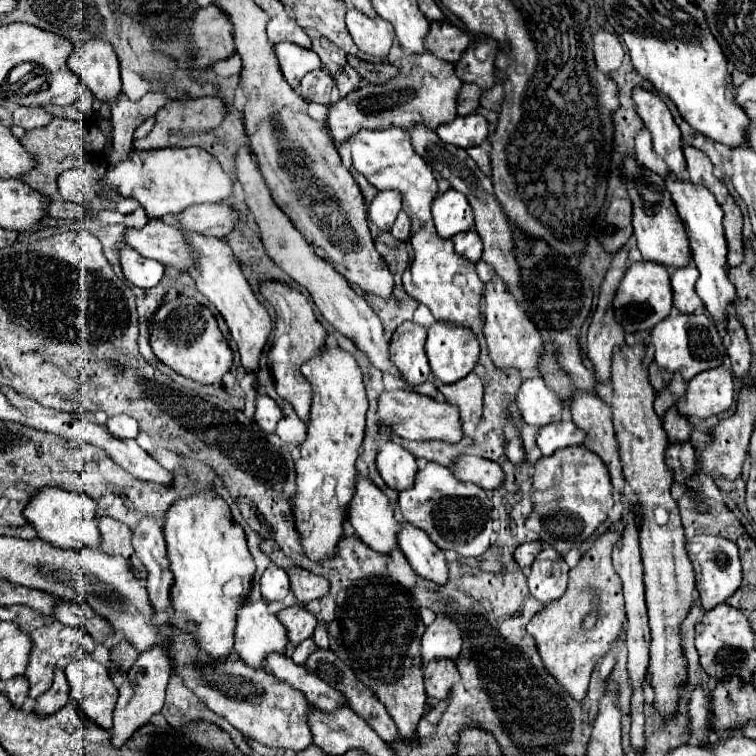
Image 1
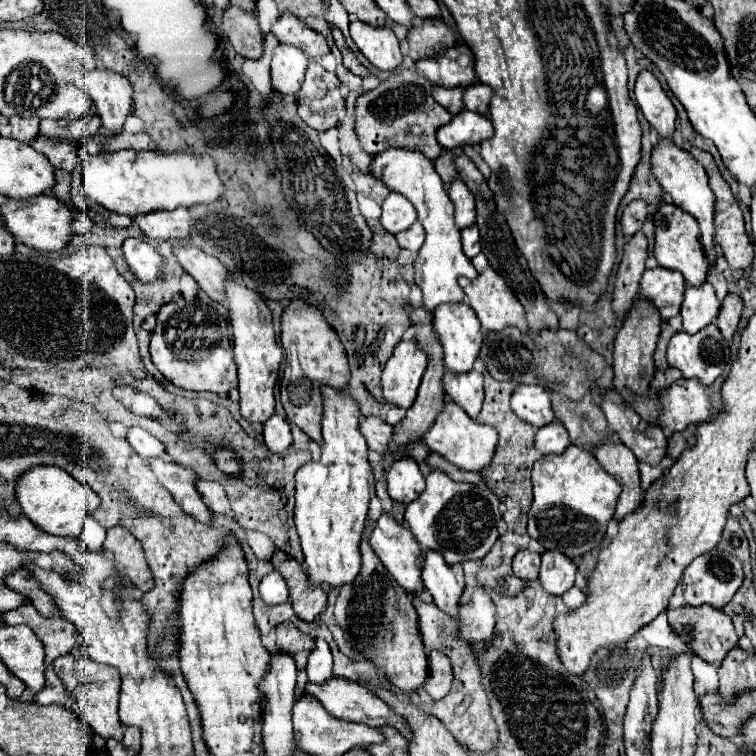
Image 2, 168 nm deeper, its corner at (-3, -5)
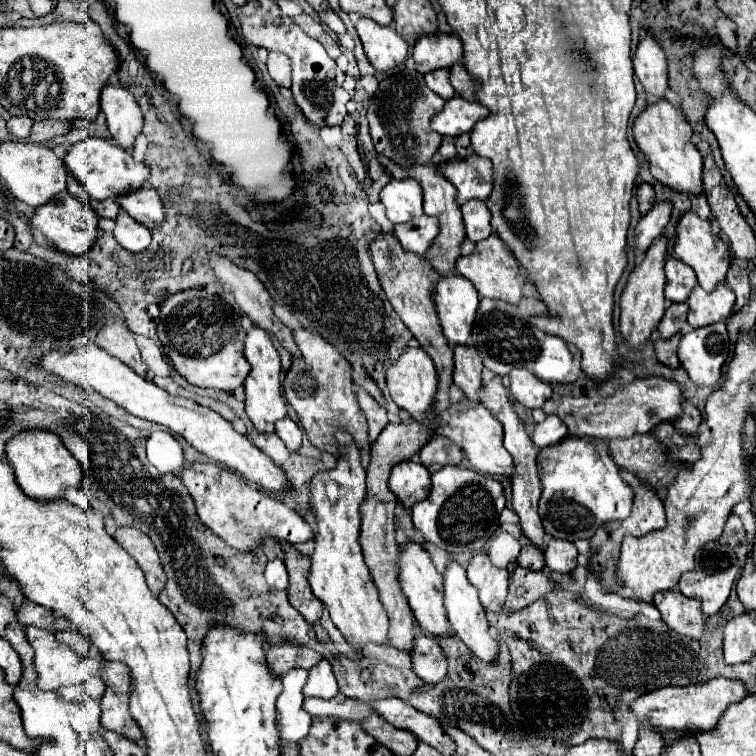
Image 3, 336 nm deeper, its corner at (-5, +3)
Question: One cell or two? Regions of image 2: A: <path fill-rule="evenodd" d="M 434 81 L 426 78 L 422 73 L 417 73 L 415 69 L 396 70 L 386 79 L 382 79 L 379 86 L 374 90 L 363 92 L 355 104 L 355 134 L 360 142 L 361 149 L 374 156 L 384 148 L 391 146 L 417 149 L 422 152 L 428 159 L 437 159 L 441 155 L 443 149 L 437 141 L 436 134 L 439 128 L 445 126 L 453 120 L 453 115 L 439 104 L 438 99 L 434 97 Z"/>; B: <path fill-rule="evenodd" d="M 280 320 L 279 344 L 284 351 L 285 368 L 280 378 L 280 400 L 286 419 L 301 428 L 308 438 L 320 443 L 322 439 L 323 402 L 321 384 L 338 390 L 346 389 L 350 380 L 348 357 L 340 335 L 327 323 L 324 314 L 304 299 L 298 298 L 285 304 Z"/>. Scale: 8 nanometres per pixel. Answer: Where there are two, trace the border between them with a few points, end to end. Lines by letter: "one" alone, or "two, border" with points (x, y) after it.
A: one
B: one

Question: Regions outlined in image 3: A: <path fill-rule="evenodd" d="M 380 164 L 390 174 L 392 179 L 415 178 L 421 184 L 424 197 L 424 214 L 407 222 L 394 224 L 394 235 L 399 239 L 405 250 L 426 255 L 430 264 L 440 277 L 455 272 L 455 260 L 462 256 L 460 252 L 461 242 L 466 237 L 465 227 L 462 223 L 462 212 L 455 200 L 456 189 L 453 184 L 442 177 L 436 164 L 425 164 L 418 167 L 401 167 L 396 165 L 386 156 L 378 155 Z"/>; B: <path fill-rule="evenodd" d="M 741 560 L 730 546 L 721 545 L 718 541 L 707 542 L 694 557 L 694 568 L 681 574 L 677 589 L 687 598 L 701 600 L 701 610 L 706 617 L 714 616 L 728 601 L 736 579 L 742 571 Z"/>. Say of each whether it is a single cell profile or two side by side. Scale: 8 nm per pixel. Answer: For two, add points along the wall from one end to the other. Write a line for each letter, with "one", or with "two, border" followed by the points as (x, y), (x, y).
A: two, border (424, 214), (433, 215), (439, 224), (439, 234), (426, 251), (426, 255)
B: one

